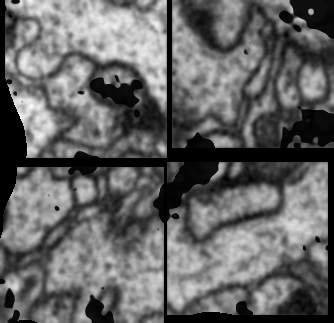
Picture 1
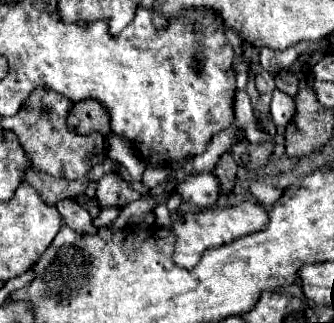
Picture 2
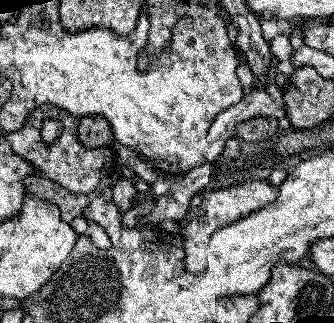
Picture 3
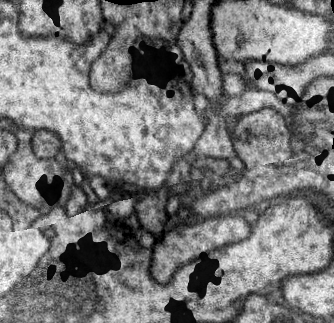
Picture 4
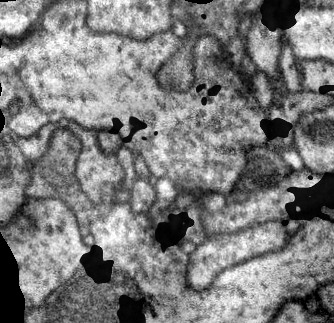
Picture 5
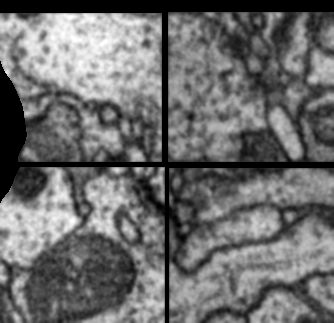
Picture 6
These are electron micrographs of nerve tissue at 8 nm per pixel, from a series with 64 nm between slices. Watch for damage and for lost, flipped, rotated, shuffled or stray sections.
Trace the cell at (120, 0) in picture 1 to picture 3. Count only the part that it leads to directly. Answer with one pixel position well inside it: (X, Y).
(115, 0)

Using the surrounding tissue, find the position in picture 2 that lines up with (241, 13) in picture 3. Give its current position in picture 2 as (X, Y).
(243, 34)

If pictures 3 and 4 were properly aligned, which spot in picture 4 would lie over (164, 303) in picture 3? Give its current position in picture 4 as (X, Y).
(136, 312)

